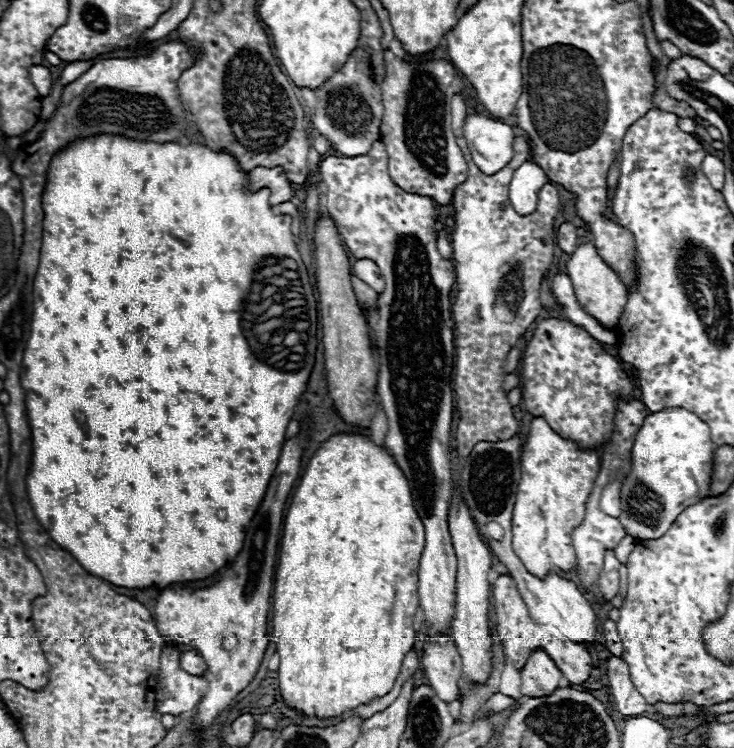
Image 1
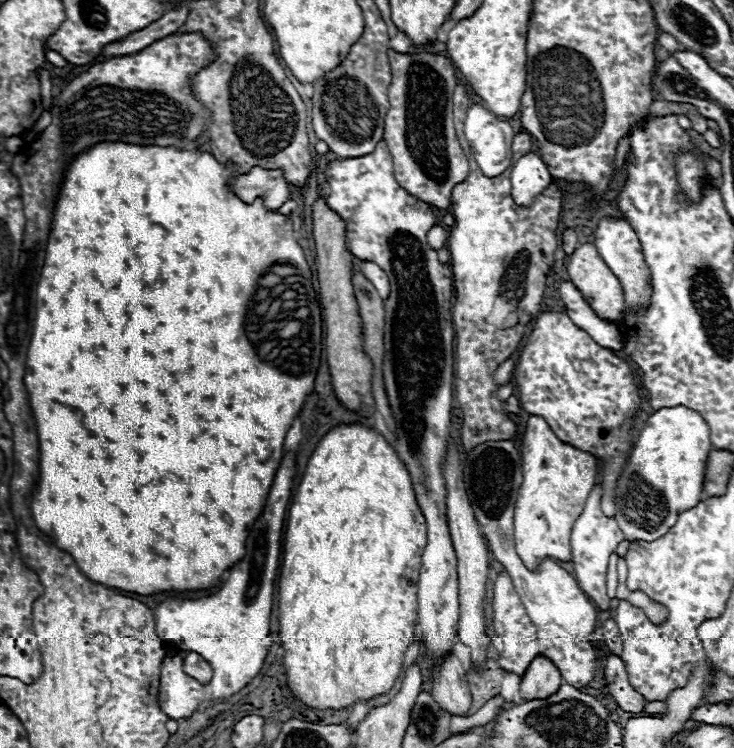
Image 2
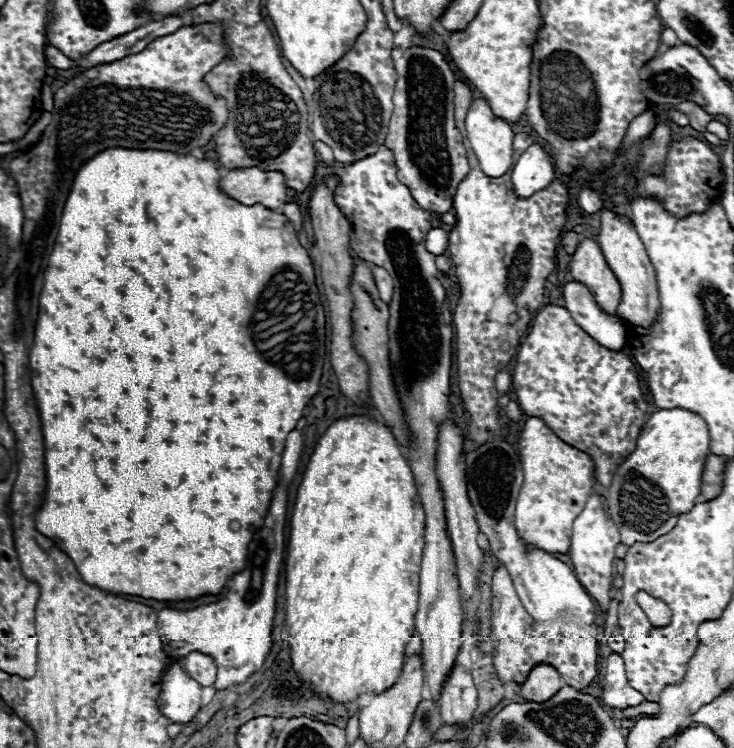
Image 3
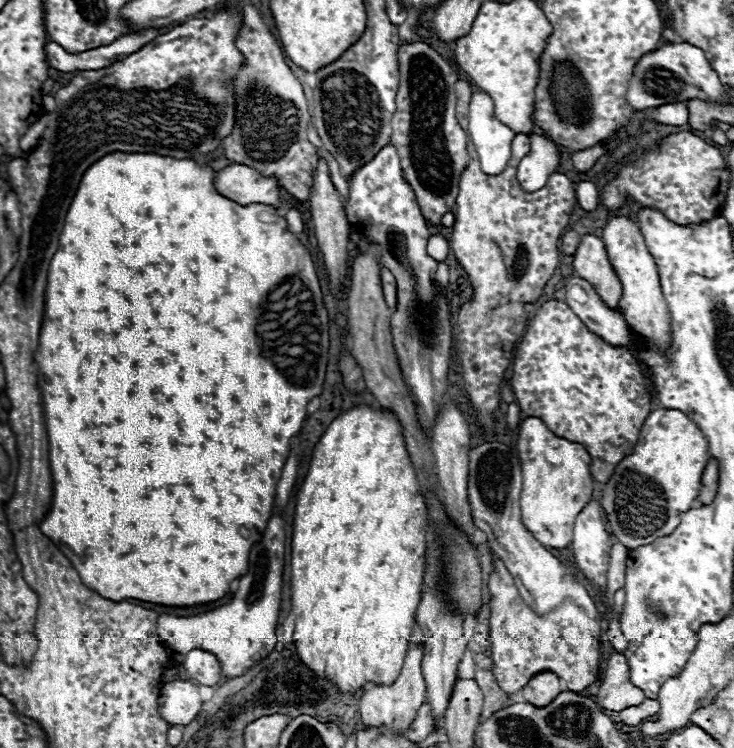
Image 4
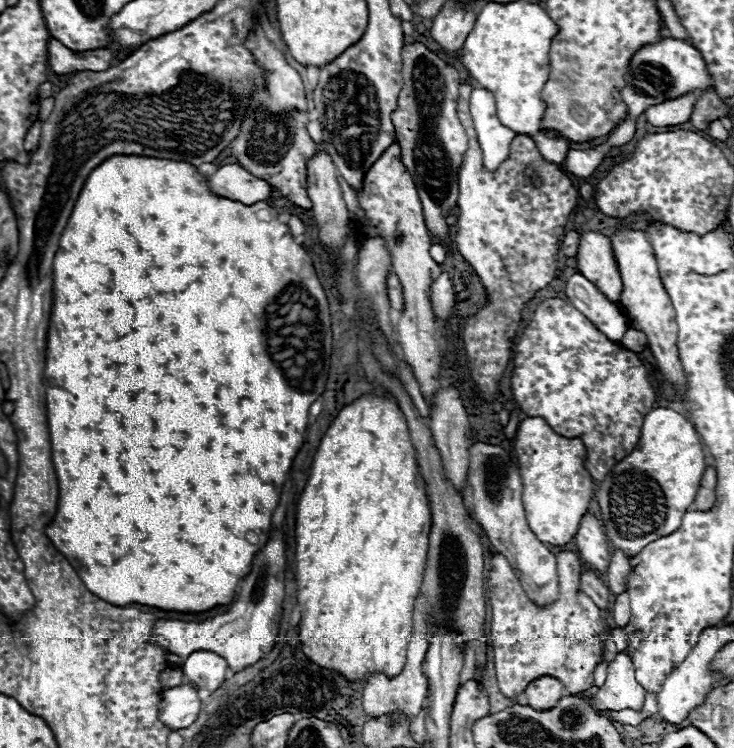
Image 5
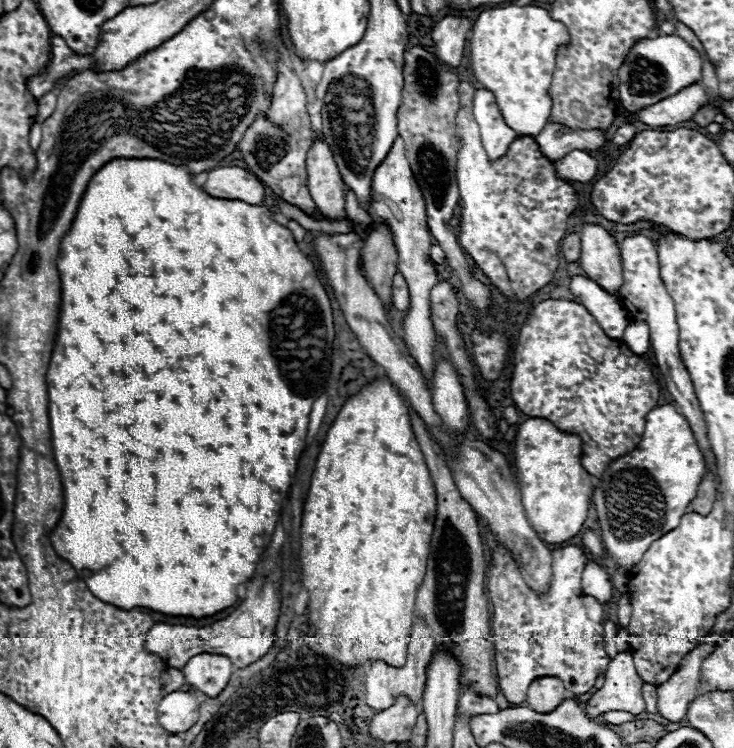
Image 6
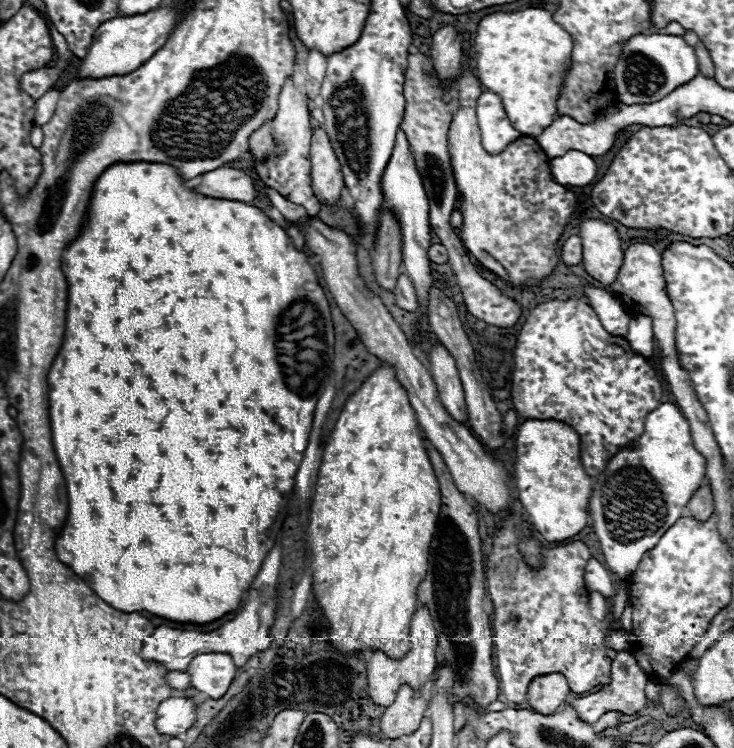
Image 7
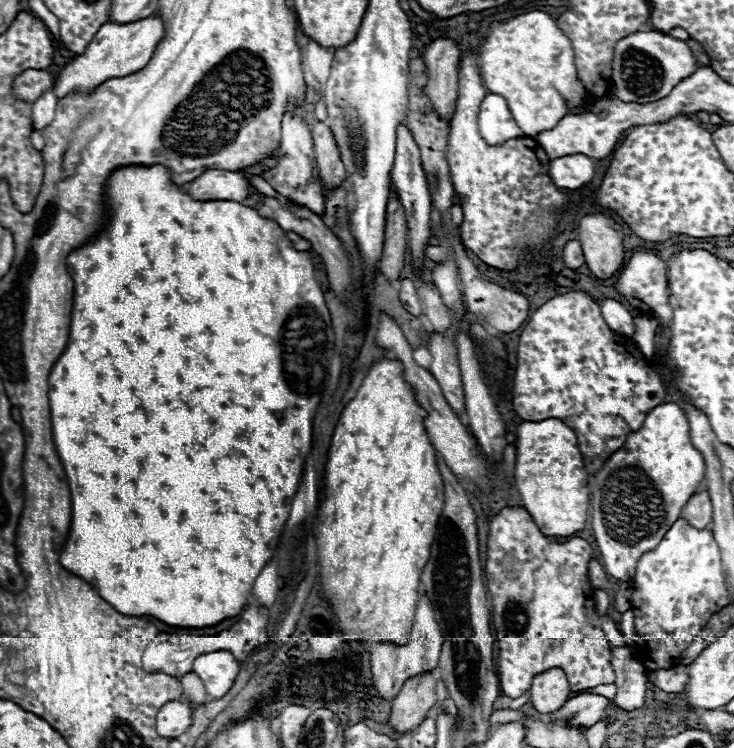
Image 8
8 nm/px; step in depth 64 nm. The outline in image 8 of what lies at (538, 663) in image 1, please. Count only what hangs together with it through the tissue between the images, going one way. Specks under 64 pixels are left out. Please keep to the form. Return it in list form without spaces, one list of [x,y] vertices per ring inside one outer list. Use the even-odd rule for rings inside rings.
[[[552,668],[534,676],[530,686],[530,702],[540,714],[554,712],[570,698],[570,684],[560,668]]]

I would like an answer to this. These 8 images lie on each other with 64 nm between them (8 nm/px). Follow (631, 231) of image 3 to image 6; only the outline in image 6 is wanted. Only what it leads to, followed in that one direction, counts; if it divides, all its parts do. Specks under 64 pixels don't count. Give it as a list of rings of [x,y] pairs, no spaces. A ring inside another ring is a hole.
[[[634,234],[634,236],[626,236],[622,240],[618,240],[618,248],[620,248],[620,258],[622,258],[622,276],[624,276],[624,284],[618,292],[620,302],[624,304],[630,322],[640,322],[644,320],[650,328],[650,346],[654,350],[658,368],[664,376],[666,388],[672,394],[672,398],[676,400],[676,404],[680,406],[680,412],[684,414],[684,418],[690,422],[690,428],[696,436],[696,442],[700,446],[700,450],[706,456],[708,464],[714,464],[714,454],[710,450],[708,438],[706,438],[706,424],[702,418],[702,410],[700,404],[694,396],[694,388],[688,376],[688,370],[682,364],[682,358],[678,354],[678,324],[676,324],[676,314],[674,314],[674,302],[666,292],[666,286],[660,278],[660,266],[658,266],[658,254],[656,254],[656,246],[642,234]]]

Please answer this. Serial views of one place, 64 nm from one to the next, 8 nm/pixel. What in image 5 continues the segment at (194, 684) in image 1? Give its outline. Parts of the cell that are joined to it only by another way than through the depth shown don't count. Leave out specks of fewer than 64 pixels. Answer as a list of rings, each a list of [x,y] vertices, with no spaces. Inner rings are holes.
[[[180,684],[162,692],[160,704],[160,720],[170,728],[188,728],[200,714],[200,698],[198,690],[190,684]]]

